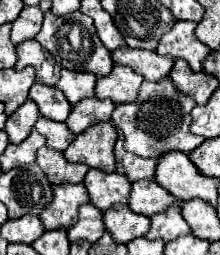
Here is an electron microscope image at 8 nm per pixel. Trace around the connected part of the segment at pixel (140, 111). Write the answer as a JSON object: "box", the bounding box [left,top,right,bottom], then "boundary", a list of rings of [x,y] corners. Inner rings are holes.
{"box":[112,78,204,158],"boundary":[[[162,78],[160,82],[144,80],[132,104],[120,104],[114,108],[112,122],[124,134],[126,150],[132,154],[138,154],[142,158],[158,158],[170,150],[188,154],[204,142],[204,136],[190,132],[190,112],[194,106],[194,98],[178,92],[170,78]]]}

